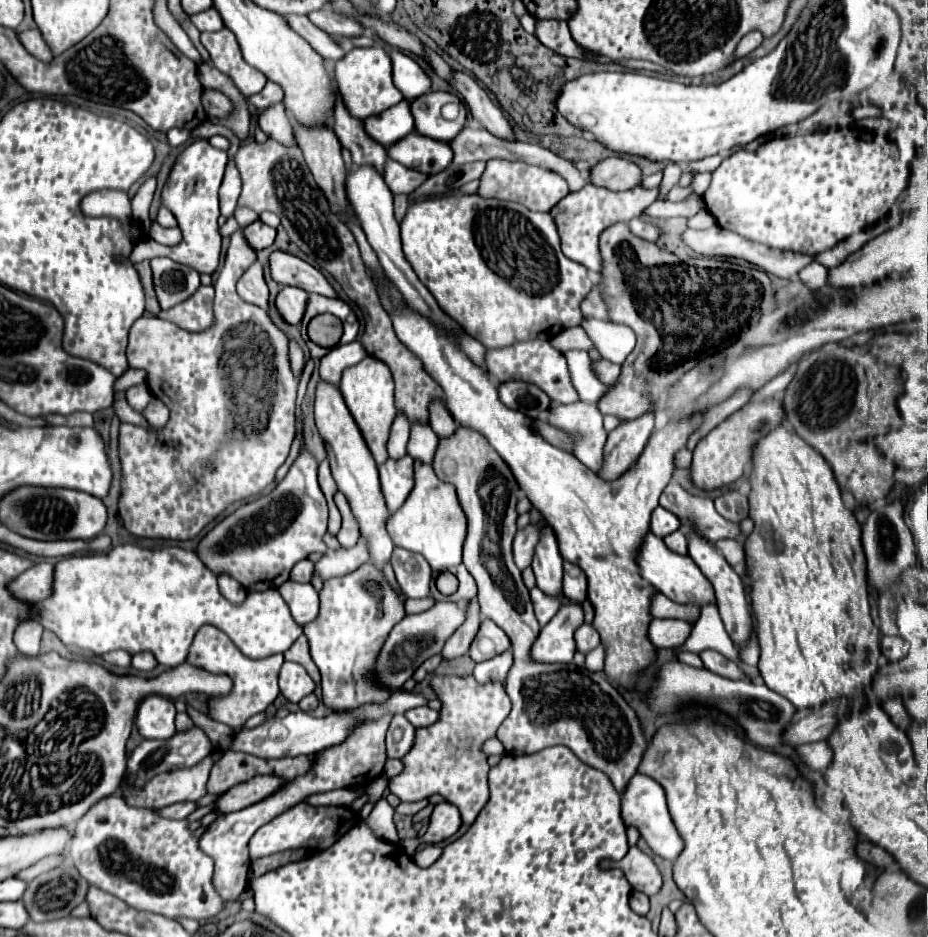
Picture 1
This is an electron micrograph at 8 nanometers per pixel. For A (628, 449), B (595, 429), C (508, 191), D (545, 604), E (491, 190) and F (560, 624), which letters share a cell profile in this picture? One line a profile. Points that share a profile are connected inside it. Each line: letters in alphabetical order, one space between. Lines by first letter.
A
B
C E
D
F

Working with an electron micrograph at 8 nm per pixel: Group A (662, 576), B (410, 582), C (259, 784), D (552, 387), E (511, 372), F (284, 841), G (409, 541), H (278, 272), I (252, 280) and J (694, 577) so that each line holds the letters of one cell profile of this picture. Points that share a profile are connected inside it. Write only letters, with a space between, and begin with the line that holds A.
A J
B
C
D E
F
G
H
I

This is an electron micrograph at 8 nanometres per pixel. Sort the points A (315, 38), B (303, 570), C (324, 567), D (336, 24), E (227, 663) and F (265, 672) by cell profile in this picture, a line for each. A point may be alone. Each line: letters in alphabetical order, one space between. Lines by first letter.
A
B
C
D
E F

